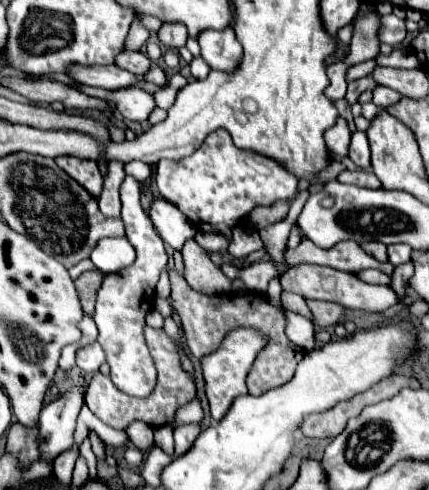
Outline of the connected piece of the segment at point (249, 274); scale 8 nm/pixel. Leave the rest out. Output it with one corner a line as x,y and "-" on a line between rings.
267,260
267,262
255,262
255,264
251,264
251,266
245,268
245,270
239,270
237,266
223,266
221,270
223,270
231,280
239,278
239,280
243,280
243,284
245,284
249,290
253,290
253,292
257,290
257,292
261,292
261,294
267,292
269,280
277,276
277,268
275,268
269,260

